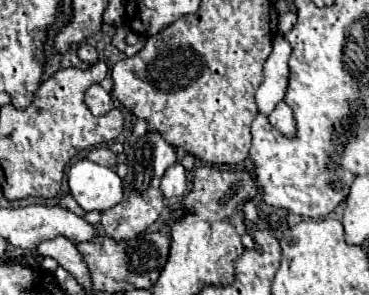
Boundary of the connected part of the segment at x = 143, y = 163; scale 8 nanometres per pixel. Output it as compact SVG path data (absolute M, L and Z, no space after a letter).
M145 133L143 137L137 139L133 145L133 151L127 157L127 167L129 173L123 177L123 201L117 203L115 207L107 209L101 213L101 227L111 239L131 239L143 233L149 225L153 225L163 209L163 195L159 191L159 181L165 173L167 167L171 167L177 161L175 149L167 145L159 133Z

